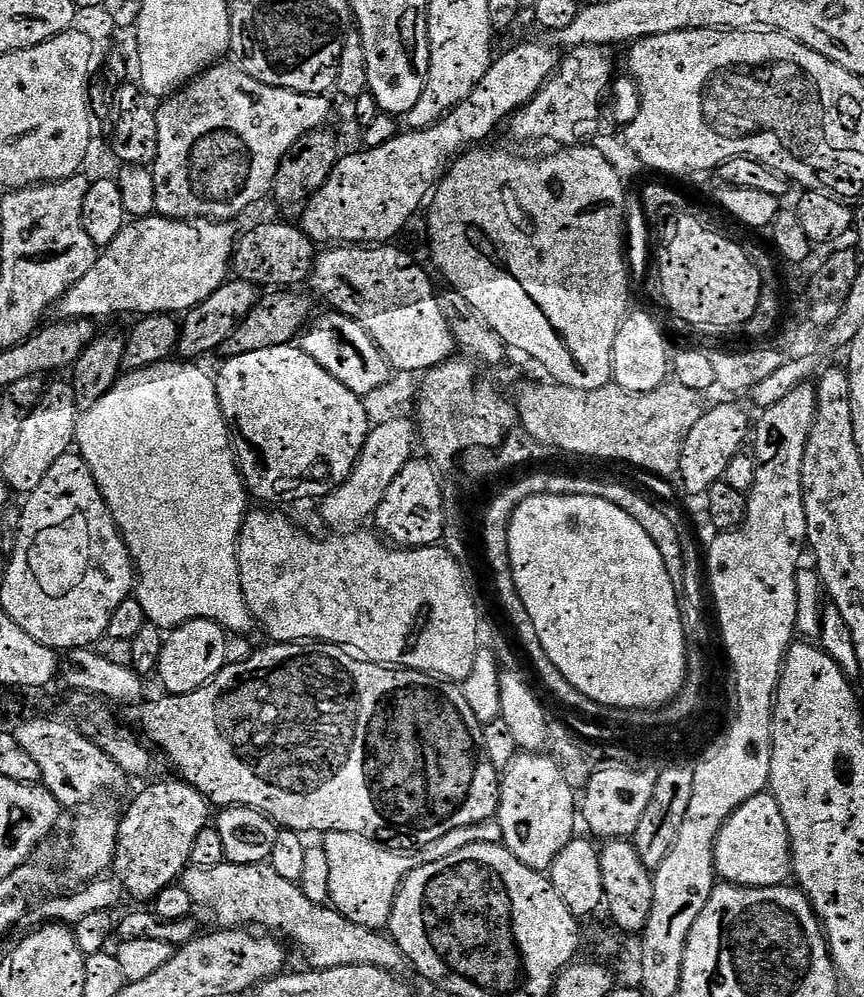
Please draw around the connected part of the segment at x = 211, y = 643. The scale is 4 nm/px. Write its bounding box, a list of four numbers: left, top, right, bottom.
[158,620,230,696]

